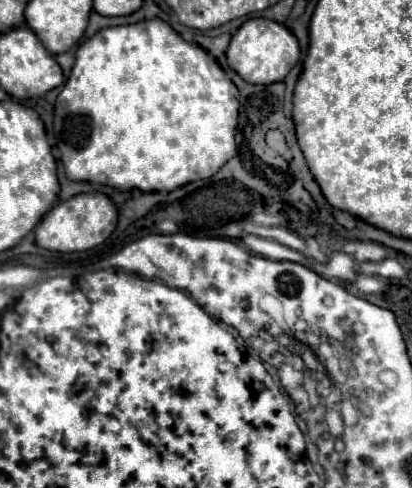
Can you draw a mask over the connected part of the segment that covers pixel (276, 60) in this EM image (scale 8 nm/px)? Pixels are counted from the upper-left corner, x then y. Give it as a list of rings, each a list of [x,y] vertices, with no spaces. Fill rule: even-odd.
[[[252,18],[252,20],[246,20],[232,36],[230,46],[226,50],[226,58],[230,68],[236,70],[246,82],[272,84],[272,82],[284,80],[290,68],[298,62],[300,46],[294,34],[286,26],[266,18]]]

